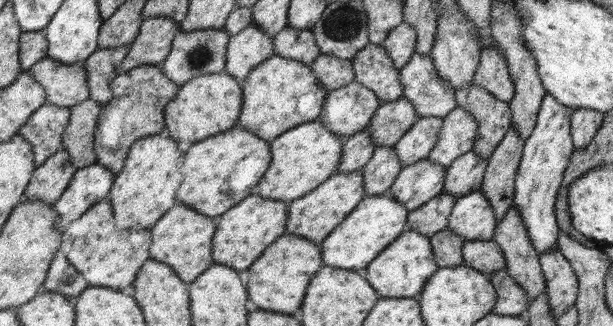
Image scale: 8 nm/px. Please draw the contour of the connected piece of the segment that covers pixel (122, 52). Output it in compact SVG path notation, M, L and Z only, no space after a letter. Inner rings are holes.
M120 46L110 49L98 49L88 59L83 61L86 71L89 98L107 103L112 98L110 82L117 75L116 67L126 58L130 46Z

